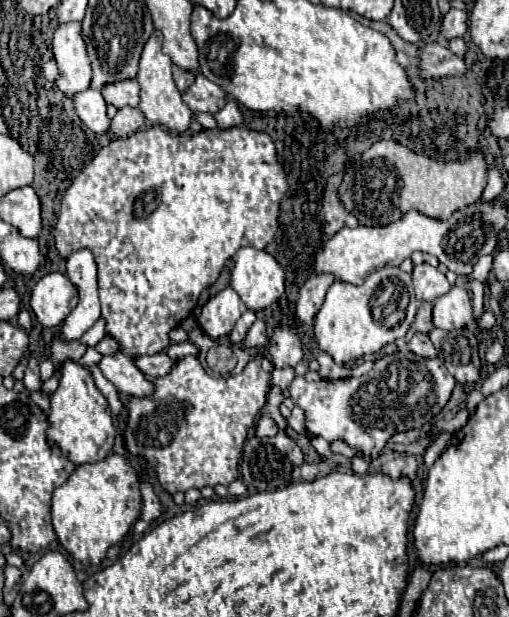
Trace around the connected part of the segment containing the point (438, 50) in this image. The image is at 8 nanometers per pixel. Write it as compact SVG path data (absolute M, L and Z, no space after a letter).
M424 43L418 51L420 55L420 77L424 81L428 79L442 79L442 77L454 77L466 73L464 59L456 57L446 45L440 43Z

